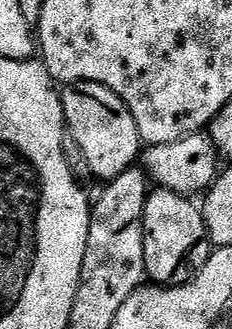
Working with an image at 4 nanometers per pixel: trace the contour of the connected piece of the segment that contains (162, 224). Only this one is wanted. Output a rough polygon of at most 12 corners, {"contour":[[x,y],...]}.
{"contour":[[154,188],[143,211],[145,272],[186,285],[207,263],[205,214]]}

